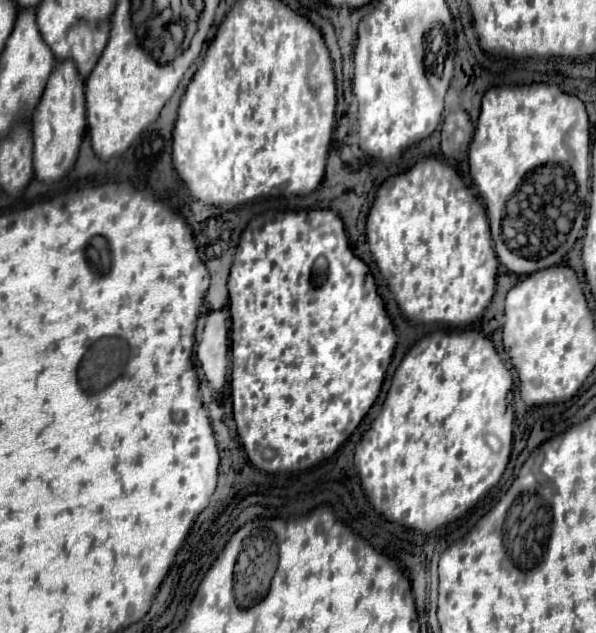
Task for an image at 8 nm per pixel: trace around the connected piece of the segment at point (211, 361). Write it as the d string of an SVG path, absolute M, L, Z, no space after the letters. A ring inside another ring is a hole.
M214 309L204 315L202 339L198 345L198 359L214 395L222 393L228 381L228 315L226 309Z

